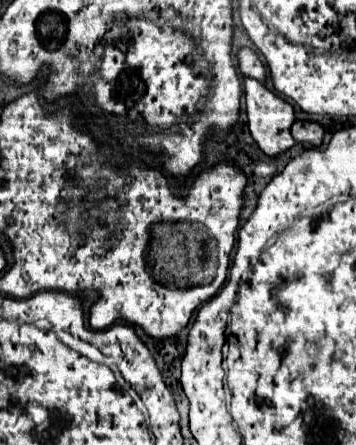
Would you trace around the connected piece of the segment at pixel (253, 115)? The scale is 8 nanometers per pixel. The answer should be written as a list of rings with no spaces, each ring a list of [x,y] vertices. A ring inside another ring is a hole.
[[[244,78],[244,96],[246,96],[246,112],[248,112],[250,134],[256,140],[258,148],[270,158],[290,150],[296,144],[294,138],[290,136],[290,126],[296,120],[294,118],[294,108],[286,100],[272,94],[264,84],[260,84],[256,80],[250,80],[250,78]]]

